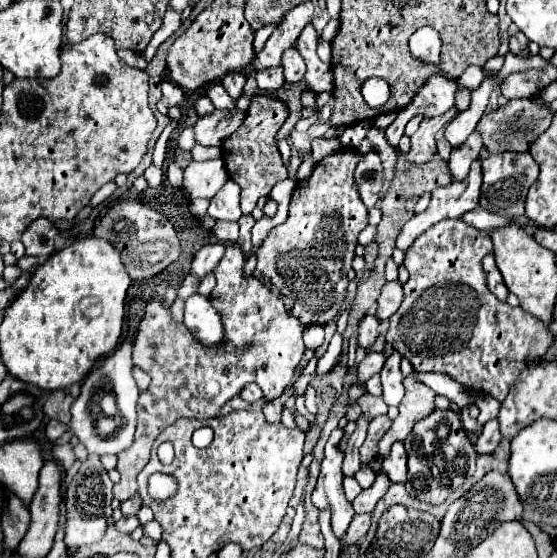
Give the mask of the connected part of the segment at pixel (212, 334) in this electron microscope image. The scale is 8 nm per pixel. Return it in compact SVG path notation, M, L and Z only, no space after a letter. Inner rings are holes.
M190 295L184 303L184 323L190 331L196 333L204 343L220 343L224 329L220 323L220 315L212 307L210 299L202 295Z

